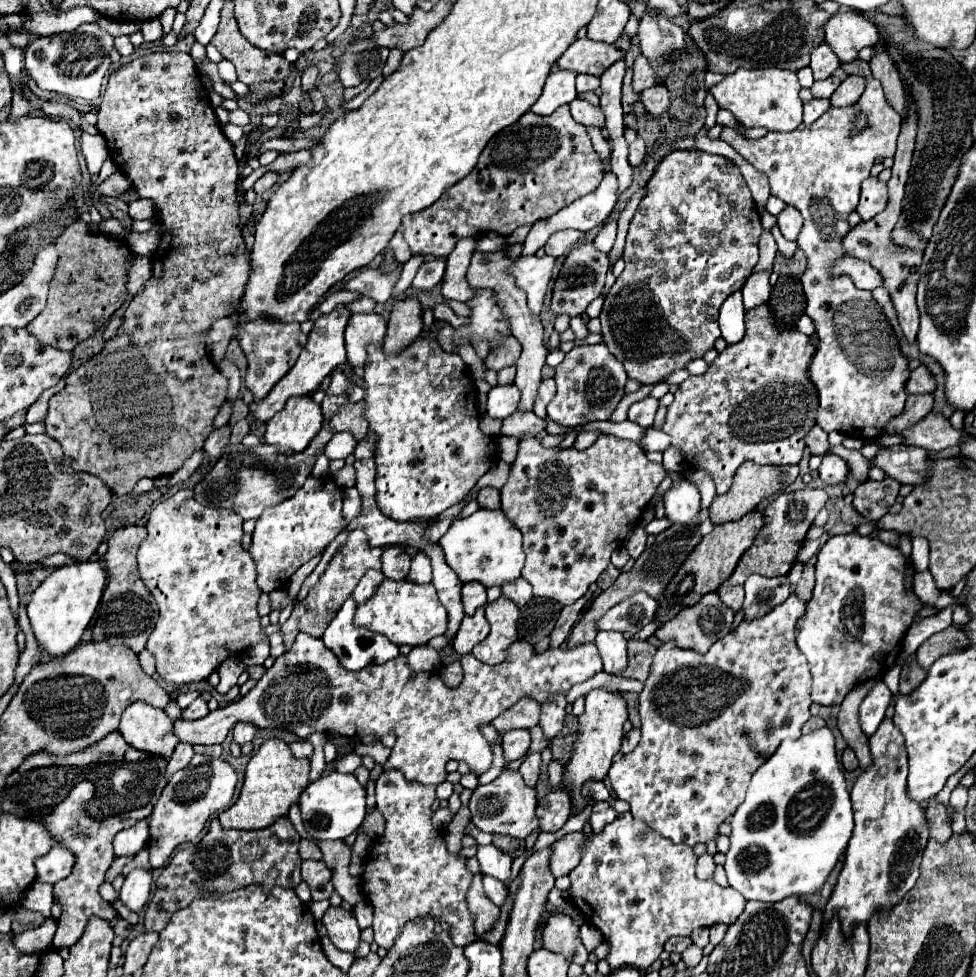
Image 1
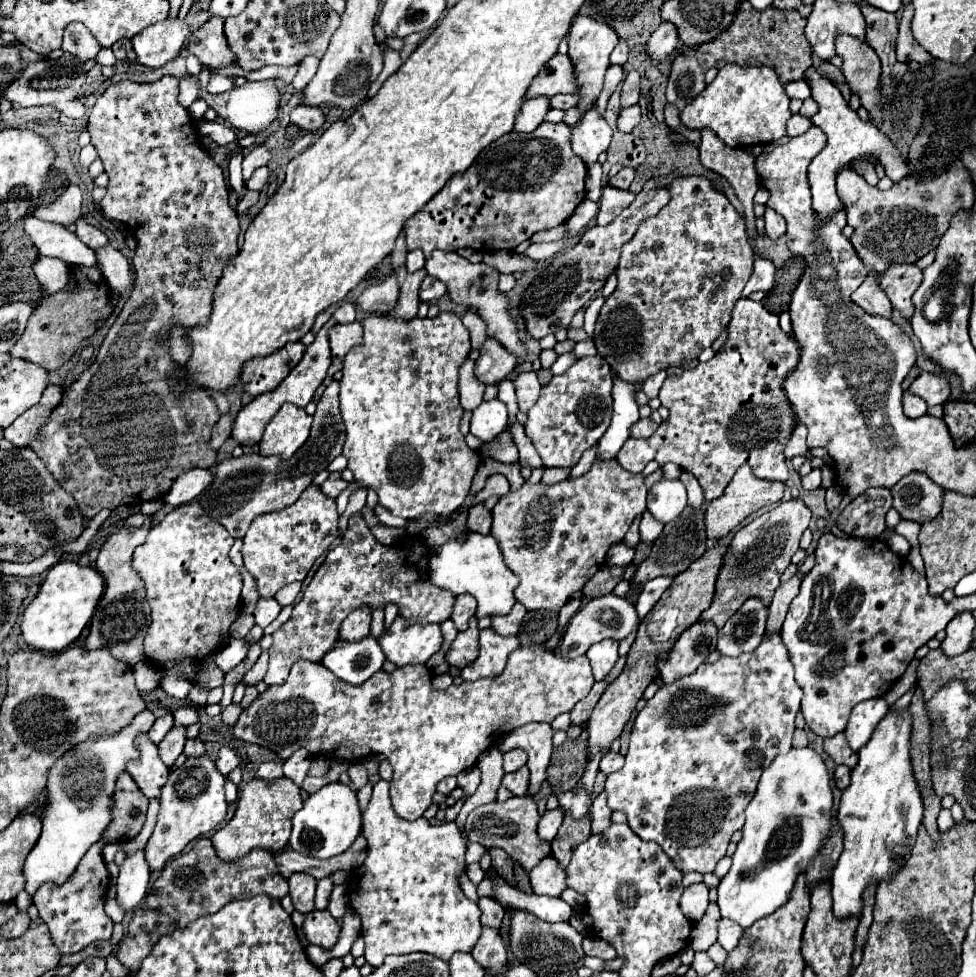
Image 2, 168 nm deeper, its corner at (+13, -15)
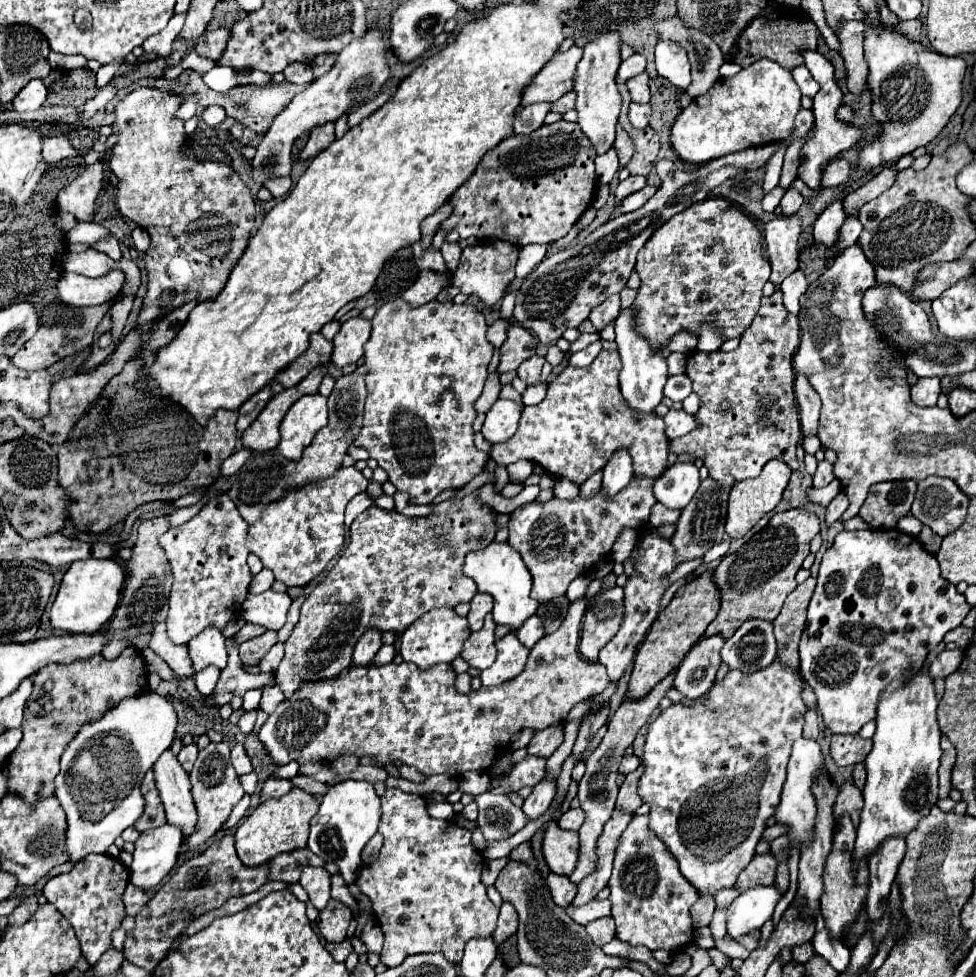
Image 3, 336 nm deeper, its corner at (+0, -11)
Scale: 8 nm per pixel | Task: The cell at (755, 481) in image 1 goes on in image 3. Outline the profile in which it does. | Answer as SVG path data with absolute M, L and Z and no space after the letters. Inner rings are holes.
M771 459L755 479L745 479L735 483L729 495L729 513L727 513L727 525L725 525L727 535L731 539L743 537L765 513L773 511L781 501L781 495L789 483L789 477L791 477L789 465L781 459Z

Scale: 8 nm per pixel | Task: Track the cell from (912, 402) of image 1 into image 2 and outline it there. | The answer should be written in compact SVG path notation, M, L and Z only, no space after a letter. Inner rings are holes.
M908 391L904 393L902 403L904 403L904 415L906 417L922 417L926 413L924 399L920 399L920 397L916 397L916 395L908 393Z

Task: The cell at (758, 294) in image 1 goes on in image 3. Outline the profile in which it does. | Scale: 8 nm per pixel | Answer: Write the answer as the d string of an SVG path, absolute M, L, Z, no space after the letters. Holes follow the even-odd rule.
M781 215L771 219L765 225L763 237L767 255L773 267L771 281L781 285L785 277L799 269L799 235L801 235L801 217L799 215Z

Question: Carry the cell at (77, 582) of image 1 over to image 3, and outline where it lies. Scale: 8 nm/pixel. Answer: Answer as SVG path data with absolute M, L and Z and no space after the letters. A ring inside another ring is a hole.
M117 559L75 561L59 585L59 593L51 607L51 625L63 633L99 631L113 617L123 585L125 569L117 563Z

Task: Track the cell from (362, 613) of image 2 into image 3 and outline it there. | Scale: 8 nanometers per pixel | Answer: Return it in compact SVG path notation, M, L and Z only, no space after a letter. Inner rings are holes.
M365 631L365 635L357 641L355 653L353 653L353 665L355 667L365 667L371 665L377 651L381 649L381 633L379 631Z

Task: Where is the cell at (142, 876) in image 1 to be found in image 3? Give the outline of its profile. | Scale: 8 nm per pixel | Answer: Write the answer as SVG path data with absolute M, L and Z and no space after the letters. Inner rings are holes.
M165 823L163 827L143 831L139 839L135 841L135 853L133 853L133 863L131 863L131 883L141 887L143 891L153 891L155 887L159 887L159 883L175 867L177 857L181 853L181 845L183 845L183 835L181 835L181 827L177 825Z

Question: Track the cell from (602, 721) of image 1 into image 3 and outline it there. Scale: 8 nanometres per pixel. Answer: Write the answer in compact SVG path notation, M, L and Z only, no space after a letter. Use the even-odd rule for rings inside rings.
M703 573L701 577L693 579L693 583L689 583L689 587L685 587L685 591L681 591L681 595L673 597L673 601L659 613L657 621L651 625L647 637L643 639L643 643L637 651L627 695L639 699L645 693L649 693L665 675L669 675L683 661L687 651L705 633L707 625L717 615L719 605L721 605L721 595L713 583L713 573Z

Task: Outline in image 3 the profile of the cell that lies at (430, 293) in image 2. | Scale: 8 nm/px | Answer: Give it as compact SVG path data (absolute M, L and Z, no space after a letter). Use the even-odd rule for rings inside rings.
M489 239L489 241L479 241L475 247L463 249L461 263L457 271L453 273L453 285L461 289L461 293L467 295L477 295L487 307L493 307L503 295L507 293L509 285L515 279L515 265L517 265L519 249L513 243L505 243L501 239Z

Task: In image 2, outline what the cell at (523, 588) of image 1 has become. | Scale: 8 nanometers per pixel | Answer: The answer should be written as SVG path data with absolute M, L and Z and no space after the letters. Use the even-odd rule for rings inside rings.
M516 603L508 615L494 615L492 617L492 629L500 635L516 635L524 615L526 615L524 605Z

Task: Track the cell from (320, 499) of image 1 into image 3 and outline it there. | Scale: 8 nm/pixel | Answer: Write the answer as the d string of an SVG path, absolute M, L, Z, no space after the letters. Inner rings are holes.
M339 467L337 473L323 481L307 483L301 489L289 489L281 501L269 503L261 517L249 525L249 551L287 587L307 585L341 551L345 541L343 511L357 493L367 489L367 483L369 481L355 467Z

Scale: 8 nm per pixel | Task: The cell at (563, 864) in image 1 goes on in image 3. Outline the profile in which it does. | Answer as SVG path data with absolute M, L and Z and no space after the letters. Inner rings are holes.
M549 873L547 885L549 885L549 889L551 889L553 901L555 901L559 907L569 905L569 903L573 901L575 893L577 893L577 887L569 881L569 877L563 877L563 875L557 875L557 873Z

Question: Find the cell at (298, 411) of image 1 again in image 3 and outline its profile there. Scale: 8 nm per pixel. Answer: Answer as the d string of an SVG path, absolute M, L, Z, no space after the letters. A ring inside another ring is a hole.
M323 395L301 397L281 423L281 443L277 451L291 461L299 461L317 431L327 425L327 413L327 399Z

